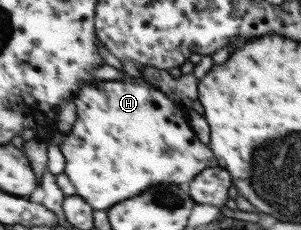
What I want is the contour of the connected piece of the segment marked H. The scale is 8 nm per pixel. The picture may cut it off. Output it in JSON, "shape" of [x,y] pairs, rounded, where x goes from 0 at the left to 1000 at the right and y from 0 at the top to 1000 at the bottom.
{"shape":[[[409,322],[405,343],[326,352],[262,391],[262,409],[239,426],[259,465],[259,522],[196,635],[219,687],[216,757],[252,817],[252,843],[306,887],[316,913],[359,913],[405,870],[458,852],[492,809],[545,791],[628,796],[678,735],[721,722],[698,643],[658,617],[618,513],[598,513],[605,470],[595,457],[472,335]]]}

